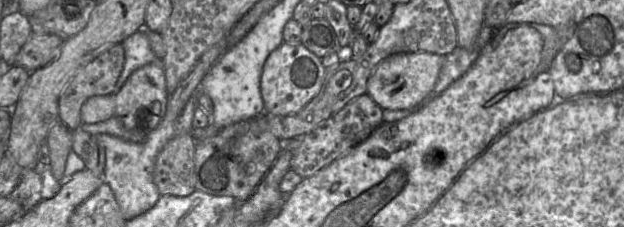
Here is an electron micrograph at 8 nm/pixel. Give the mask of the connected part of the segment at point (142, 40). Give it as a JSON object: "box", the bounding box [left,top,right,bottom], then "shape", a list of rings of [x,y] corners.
{"box":[112,29,163,94],"shape":[[[143,29],[127,37],[122,42],[122,46],[125,52],[124,68],[112,94],[119,92],[126,80],[135,70],[153,62],[161,63],[161,61],[163,61],[159,60],[154,54],[148,36]]]}

